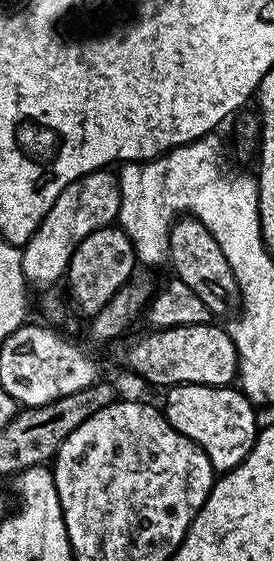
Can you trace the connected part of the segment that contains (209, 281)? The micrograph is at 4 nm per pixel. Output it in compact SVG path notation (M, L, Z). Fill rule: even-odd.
M191 217L177 218L170 229L166 259L169 264L172 262L171 274L182 280L213 316L231 316L241 306L234 269L230 269L230 261L226 261L218 241L214 241L214 233L210 233L210 229L202 225L202 221ZM232 310L234 311L231 313Z

